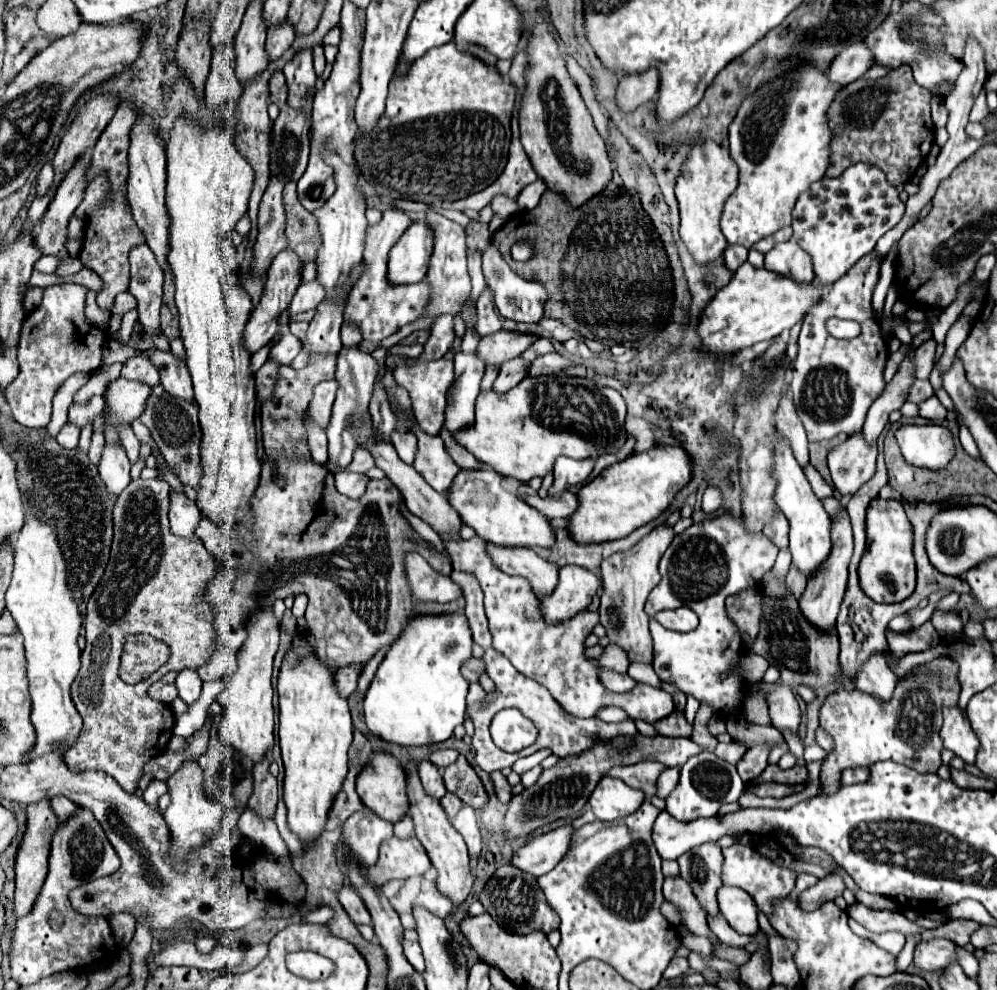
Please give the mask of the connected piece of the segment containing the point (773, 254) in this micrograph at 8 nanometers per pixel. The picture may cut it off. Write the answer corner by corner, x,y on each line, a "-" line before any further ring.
795,241
777,243
769,253
765,253
765,267
793,277
795,281
813,281
815,277
811,257

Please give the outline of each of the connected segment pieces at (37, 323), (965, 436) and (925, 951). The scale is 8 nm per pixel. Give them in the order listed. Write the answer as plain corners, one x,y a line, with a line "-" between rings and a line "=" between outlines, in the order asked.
61,283
61,285
51,285
43,289
41,305
23,321
21,339
19,339
19,375
5,389
7,403
9,403
9,397
35,397
35,417
51,417
51,399
57,387
77,371
89,373
101,367
101,351
107,339
101,329
89,325
85,319
85,313
83,313
85,293
87,293
87,287
77,283
=
959,419
959,425
961,425
959,439
961,439
961,445
963,445
963,449
965,449
965,451
967,451
971,457
975,457
975,459
981,459
981,455
979,455
979,449
977,449
977,445
975,445
975,441
973,441
971,433
967,431
967,427
961,423
961,419
=
929,939
921,941
915,949
915,967
919,971
937,971
945,969
949,961
957,959
957,945
949,939

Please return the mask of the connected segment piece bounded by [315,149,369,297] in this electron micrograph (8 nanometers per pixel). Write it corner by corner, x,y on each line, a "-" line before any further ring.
321,149
321,155
325,157
325,163
329,163
329,167
333,167
333,171
335,171
337,191
321,209
315,211
315,217
319,219
321,235
323,235
323,245
317,255
317,265
319,265
317,279
325,285
327,297
333,297
339,291
339,287
343,285
343,281
347,279
351,267
363,259
365,231
367,231
369,223
365,219
365,209
367,209
365,197
359,191
357,175
353,173
353,167
349,163
345,163
341,159
341,155
335,153
333,149

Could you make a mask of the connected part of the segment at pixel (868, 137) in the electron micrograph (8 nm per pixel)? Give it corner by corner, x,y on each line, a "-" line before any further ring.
901,65
877,81
857,79
843,87
829,107
833,145
827,177
839,177
849,165
865,161
881,167
891,185
907,183
925,163
935,143
935,125
929,107
931,97
929,89
913,81
909,65

